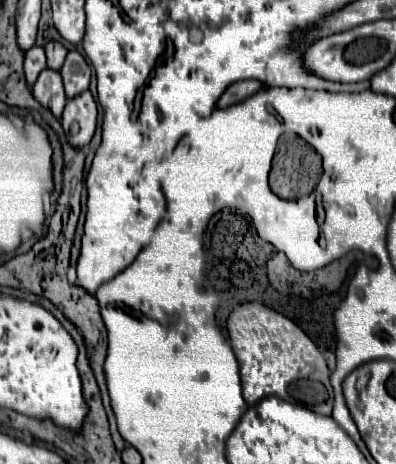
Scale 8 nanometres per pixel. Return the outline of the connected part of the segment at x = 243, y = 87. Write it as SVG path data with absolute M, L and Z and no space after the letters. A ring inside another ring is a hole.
M249 79L249 81L237 81L237 83L233 83L231 87L227 87L227 91L223 93L223 97L221 97L221 101L217 103L217 107L235 105L235 103L239 103L239 101L255 95L261 87L263 87L263 85L261 85L259 81L253 81L253 79Z

